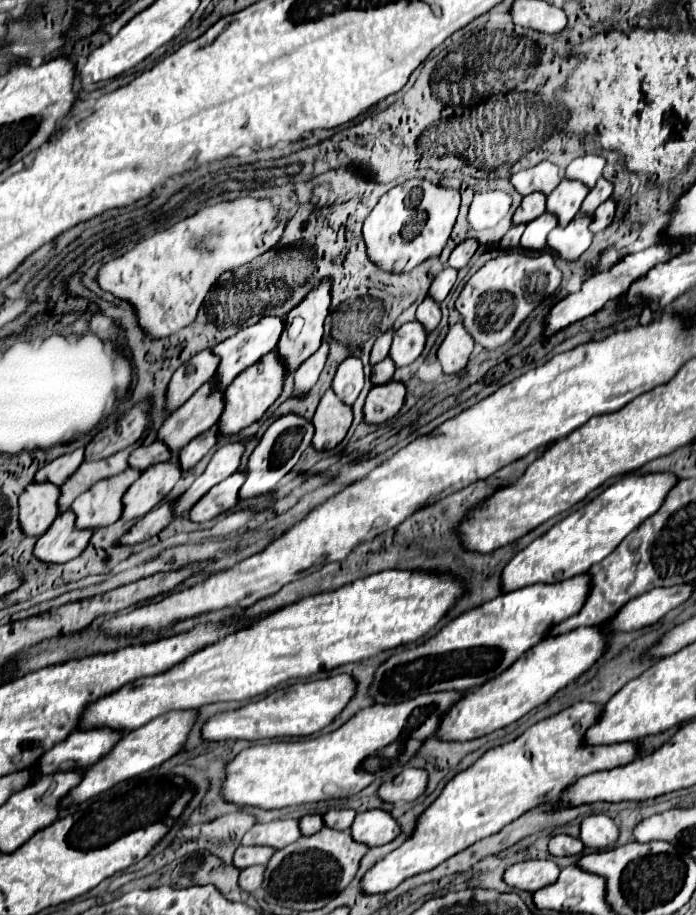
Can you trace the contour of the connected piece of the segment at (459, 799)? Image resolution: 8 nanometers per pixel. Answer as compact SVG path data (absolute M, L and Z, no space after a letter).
M594 702L572 704L556 716L530 726L516 740L490 748L476 764L456 774L446 784L440 798L418 818L414 836L366 872L362 878L364 892L382 894L394 890L406 878L428 872L474 842L494 836L528 810L554 802L578 778L636 760L640 756L638 742L606 746L586 744L586 730L600 720L602 710L604 706Z

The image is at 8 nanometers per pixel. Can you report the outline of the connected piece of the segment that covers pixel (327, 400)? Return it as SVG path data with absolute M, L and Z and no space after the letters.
M328 390L316 408L312 424L316 428L312 446L318 452L332 450L344 440L344 436L352 424L352 408L344 406L336 398L336 394L332 390Z

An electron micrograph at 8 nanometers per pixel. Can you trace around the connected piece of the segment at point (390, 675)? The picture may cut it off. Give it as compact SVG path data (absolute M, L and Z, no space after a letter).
M578 574L554 584L534 584L500 594L498 598L472 608L444 626L424 644L390 656L374 676L370 696L378 704L396 704L408 698L438 692L460 690L472 692L500 672L508 670L522 654L542 642L554 624L578 614L592 590L592 576Z

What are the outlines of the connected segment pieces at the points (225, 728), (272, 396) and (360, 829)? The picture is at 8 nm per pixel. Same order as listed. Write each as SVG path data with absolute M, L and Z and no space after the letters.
M336 674L314 682L298 682L280 690L274 690L258 702L250 702L238 710L230 710L210 718L204 728L204 740L262 740L262 738L284 738L284 736L310 736L326 728L338 718L356 694L356 680L350 674Z
M270 352L268 356L264 356L264 360L260 360L260 364L254 364L252 368L248 368L248 372L242 372L224 392L224 410L216 424L218 434L232 436L232 434L238 434L242 428L260 420L260 416L268 410L268 406L280 396L284 378L286 378L286 370L280 364L280 358L276 356L276 352Z
M374 808L358 814L352 824L352 838L368 846L388 844L398 834L400 834L398 820L382 808Z

